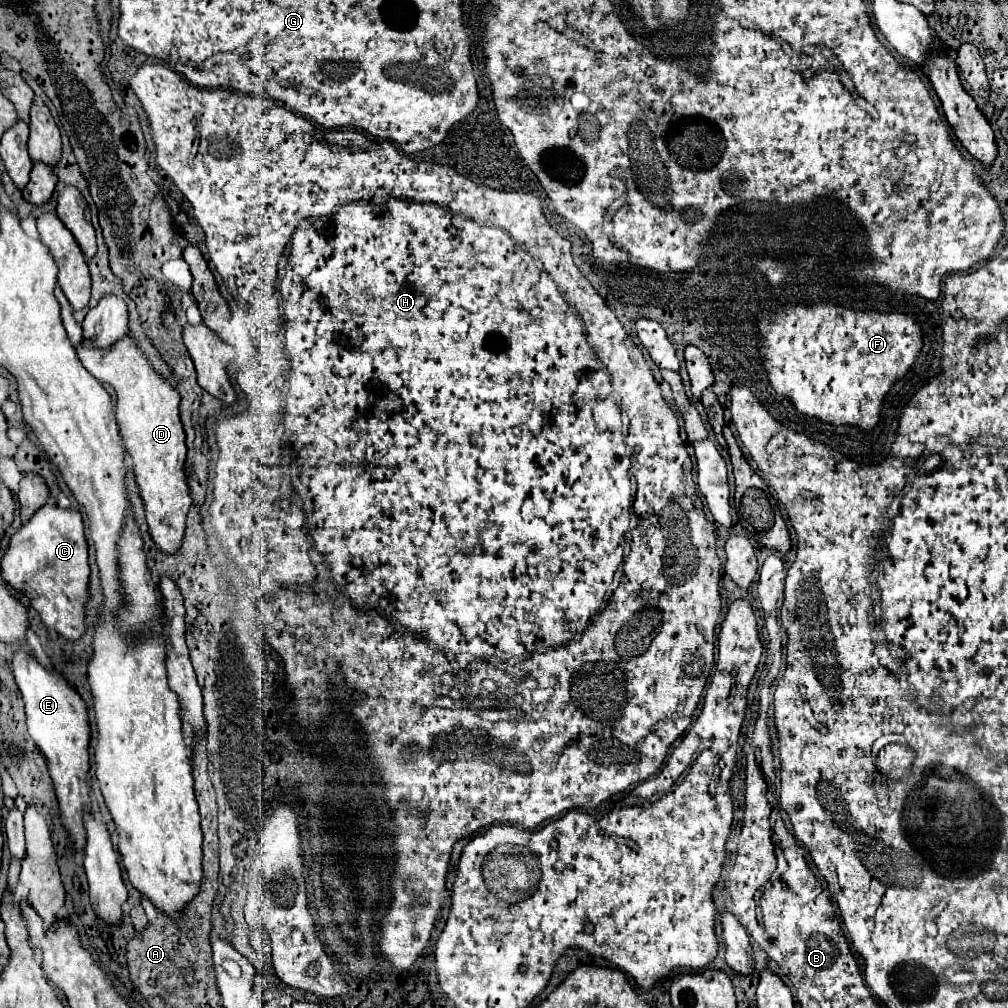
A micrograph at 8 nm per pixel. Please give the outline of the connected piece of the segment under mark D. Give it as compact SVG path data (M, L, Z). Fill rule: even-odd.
M126 334L124 338L118 340L110 350L102 352L94 346L82 346L78 348L78 358L84 364L84 368L98 378L100 382L106 382L114 386L118 400L116 400L116 418L120 424L120 432L124 438L124 446L128 450L128 456L132 460L132 472L136 476L136 484L140 490L140 496L144 500L146 508L146 524L150 538L158 546L160 552L164 554L174 554L184 536L184 520L188 514L188 508L192 506L190 498L190 488L186 484L186 474L184 474L184 460L186 460L186 444L184 444L184 430L182 422L178 416L178 404L180 404L180 394L160 376L152 370L152 366L146 360L146 354L134 344L132 336Z

